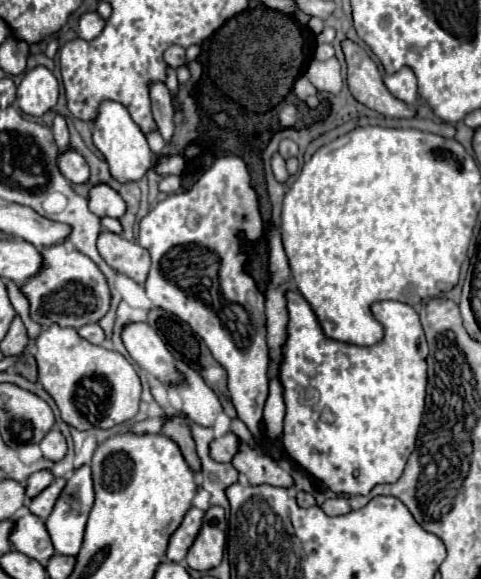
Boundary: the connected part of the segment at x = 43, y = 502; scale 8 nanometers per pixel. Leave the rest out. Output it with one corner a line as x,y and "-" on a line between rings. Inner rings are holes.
55,478
55,482
51,486
47,486
41,494
37,494
37,498
31,498
27,502
27,508
31,510
31,514
35,514
41,520
45,520
49,516
49,512
53,510
53,504
55,504
59,492
63,490
63,486
65,486
65,480
63,478

